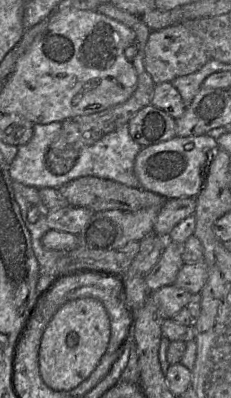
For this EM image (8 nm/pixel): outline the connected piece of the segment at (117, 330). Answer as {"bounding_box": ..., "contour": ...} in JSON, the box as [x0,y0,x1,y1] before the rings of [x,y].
{"bounding_box":[61,274,128,354],"contour":[[[86,274],[68,278],[64,281],[65,288],[61,292],[67,293],[68,300],[78,298],[94,298],[102,302],[110,318],[111,335],[107,350],[104,354],[110,354],[116,346],[116,336],[122,337],[126,333],[128,323],[128,305],[125,299],[125,288],[118,279],[100,274]]]}

